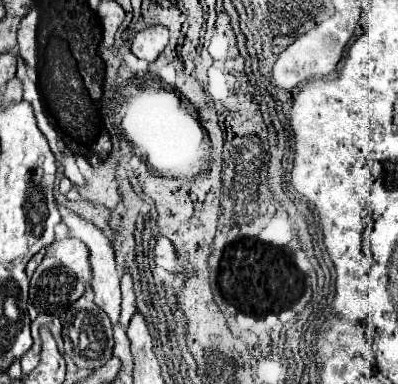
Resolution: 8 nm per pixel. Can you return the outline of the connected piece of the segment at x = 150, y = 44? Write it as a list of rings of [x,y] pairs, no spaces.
[[[152,26],[134,36],[132,54],[146,62],[154,62],[158,54],[166,48],[166,44],[168,44],[168,30],[164,26]]]

